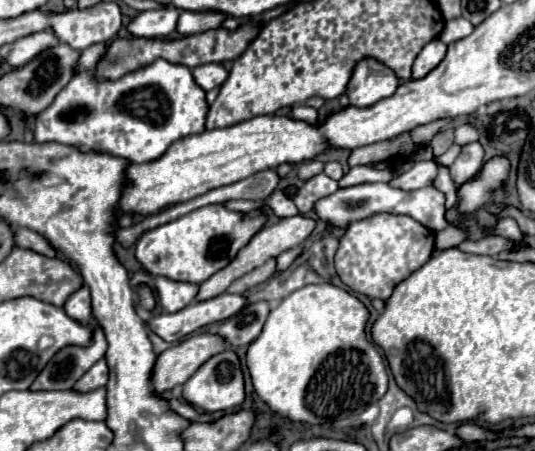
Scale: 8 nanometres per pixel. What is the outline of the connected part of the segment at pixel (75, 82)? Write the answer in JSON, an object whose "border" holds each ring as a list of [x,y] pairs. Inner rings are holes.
{"border":[[[96,43],[94,47],[82,51],[82,57],[78,61],[78,73],[72,77],[68,87],[64,87],[58,93],[58,97],[48,109],[36,115],[34,119],[36,143],[50,143],[50,141],[66,143],[66,145],[74,143],[74,147],[82,147],[82,151],[110,151],[110,155],[130,159],[130,163],[146,163],[158,159],[174,141],[204,131],[204,119],[208,113],[208,105],[204,99],[206,91],[200,85],[196,85],[188,67],[168,63],[166,59],[156,59],[152,65],[128,73],[116,81],[96,83],[88,77],[88,73],[94,71],[94,65],[104,51],[106,51],[106,43]],[[124,101],[132,101],[132,109],[128,109]]]}

